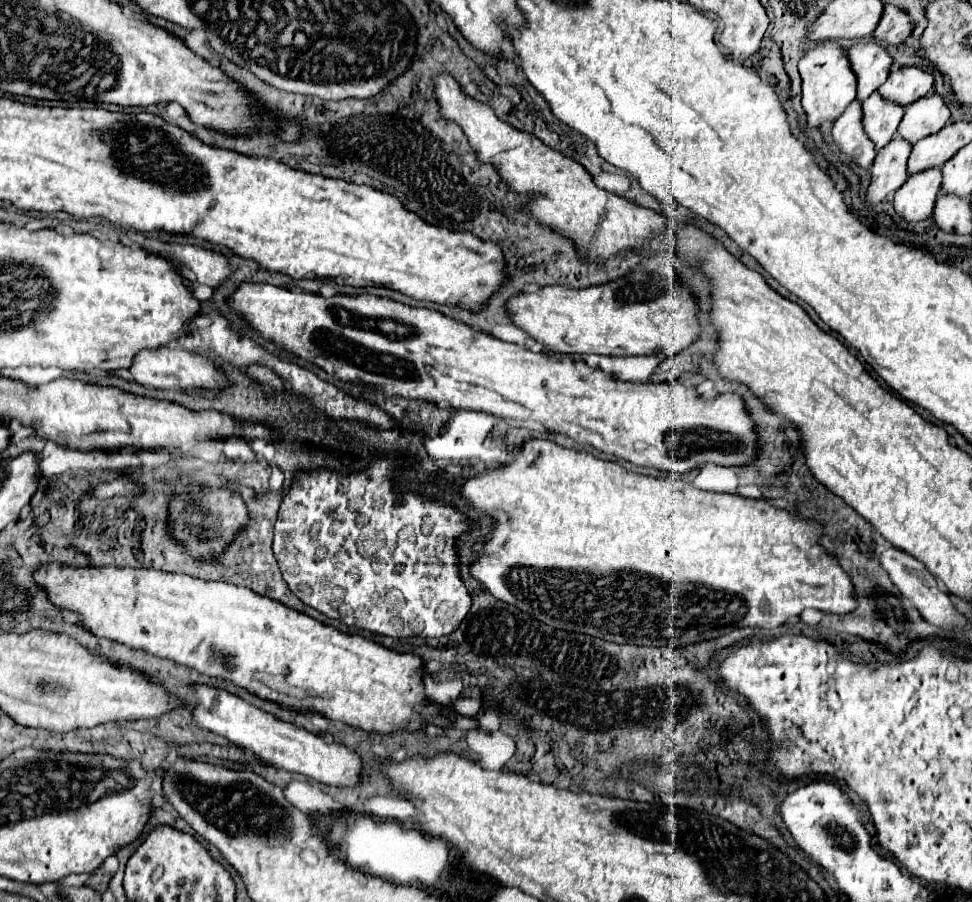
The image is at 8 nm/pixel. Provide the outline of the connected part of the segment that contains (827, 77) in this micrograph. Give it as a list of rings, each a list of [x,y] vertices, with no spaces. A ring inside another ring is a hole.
[[[822,42],[798,62],[802,76],[802,108],[810,128],[818,128],[826,120],[836,120],[856,98],[856,76],[848,64],[846,52],[836,42]]]

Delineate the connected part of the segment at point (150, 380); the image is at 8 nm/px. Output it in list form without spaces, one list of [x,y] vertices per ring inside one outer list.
[[[156,348],[156,350],[142,350],[134,356],[134,362],[130,366],[132,378],[138,384],[152,386],[152,388],[226,388],[230,382],[214,368],[214,364],[198,354],[186,352],[186,350],[168,350],[168,348]]]

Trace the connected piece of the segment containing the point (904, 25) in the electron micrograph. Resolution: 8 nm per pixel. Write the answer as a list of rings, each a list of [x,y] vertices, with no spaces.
[[[886,4],[884,12],[882,12],[882,18],[880,18],[880,22],[878,22],[872,36],[874,36],[874,40],[878,44],[898,46],[910,36],[912,28],[914,28],[914,24],[910,22],[910,18],[908,18],[908,14],[904,10]]]

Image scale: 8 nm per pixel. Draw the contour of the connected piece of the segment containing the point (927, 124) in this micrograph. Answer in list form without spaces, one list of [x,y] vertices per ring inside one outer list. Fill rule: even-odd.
[[[938,94],[924,96],[904,108],[904,118],[898,126],[898,134],[906,142],[916,144],[918,140],[942,130],[948,120],[950,110],[944,106],[942,98]]]

